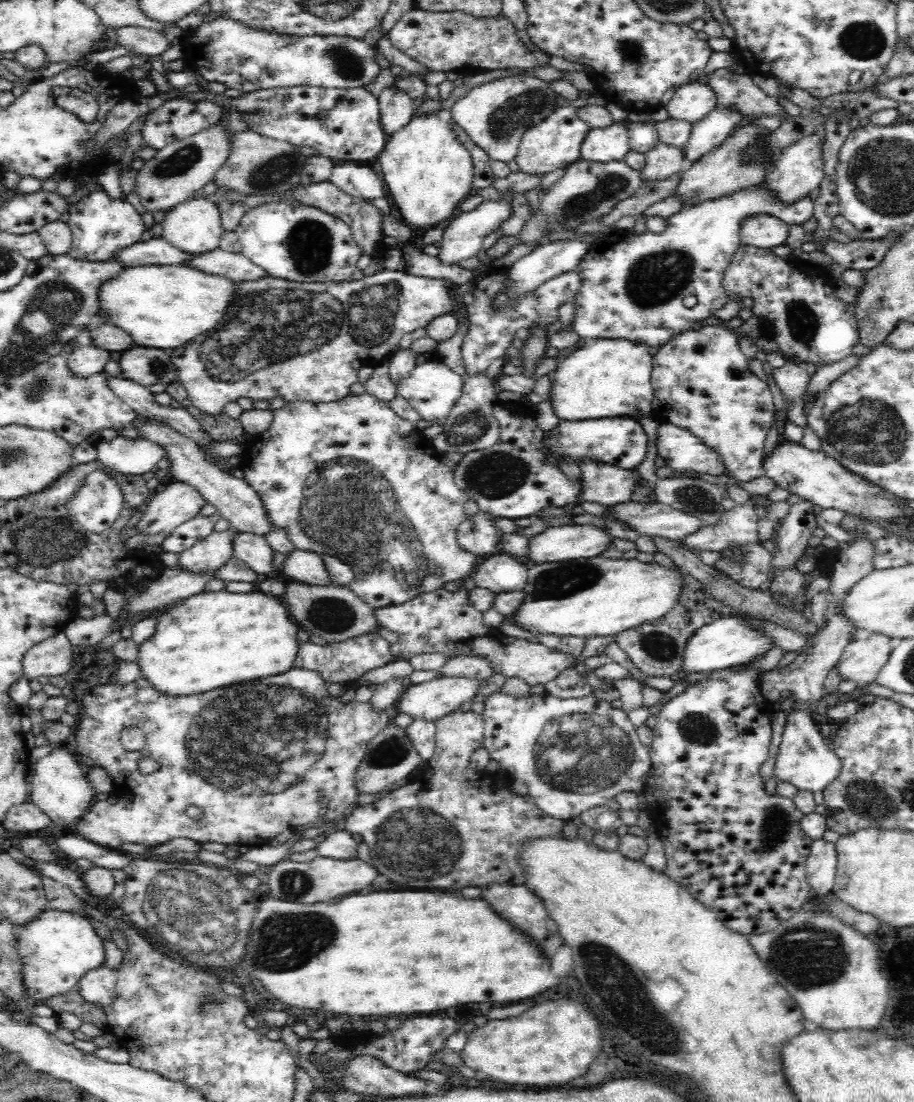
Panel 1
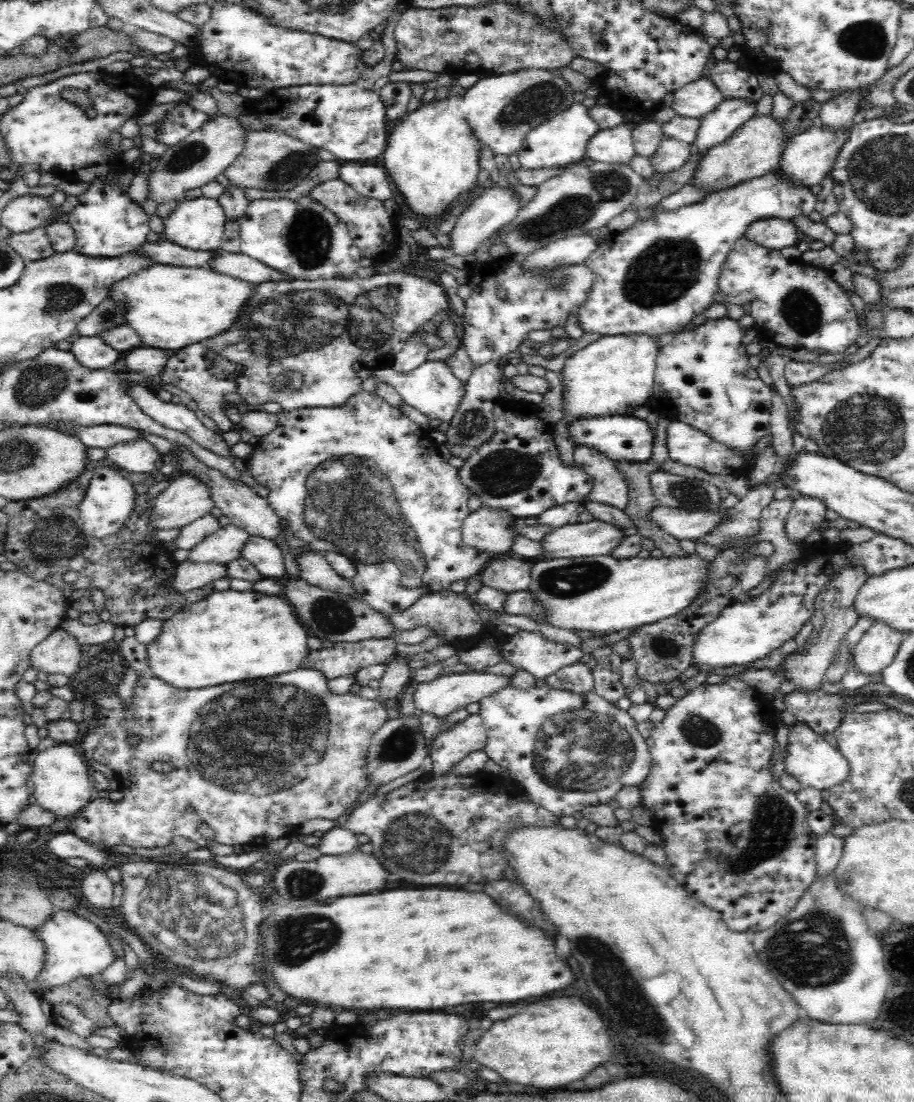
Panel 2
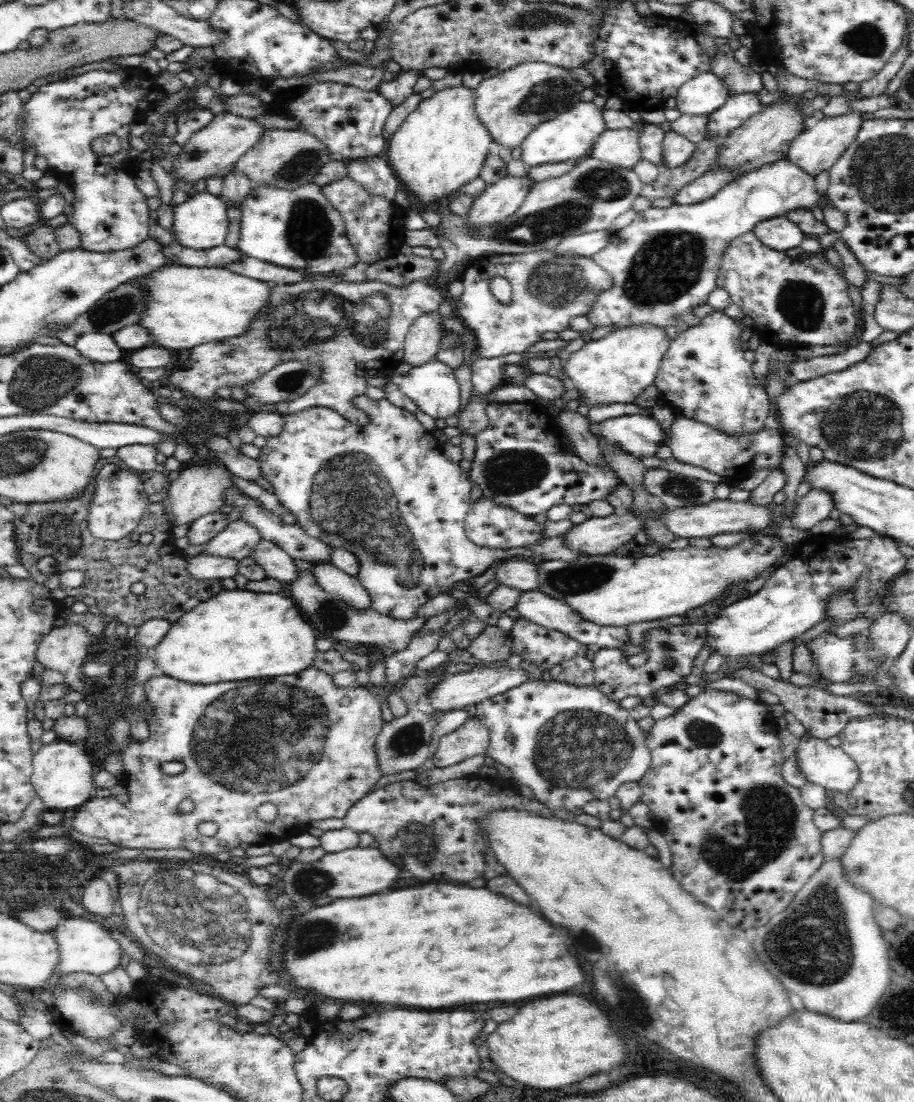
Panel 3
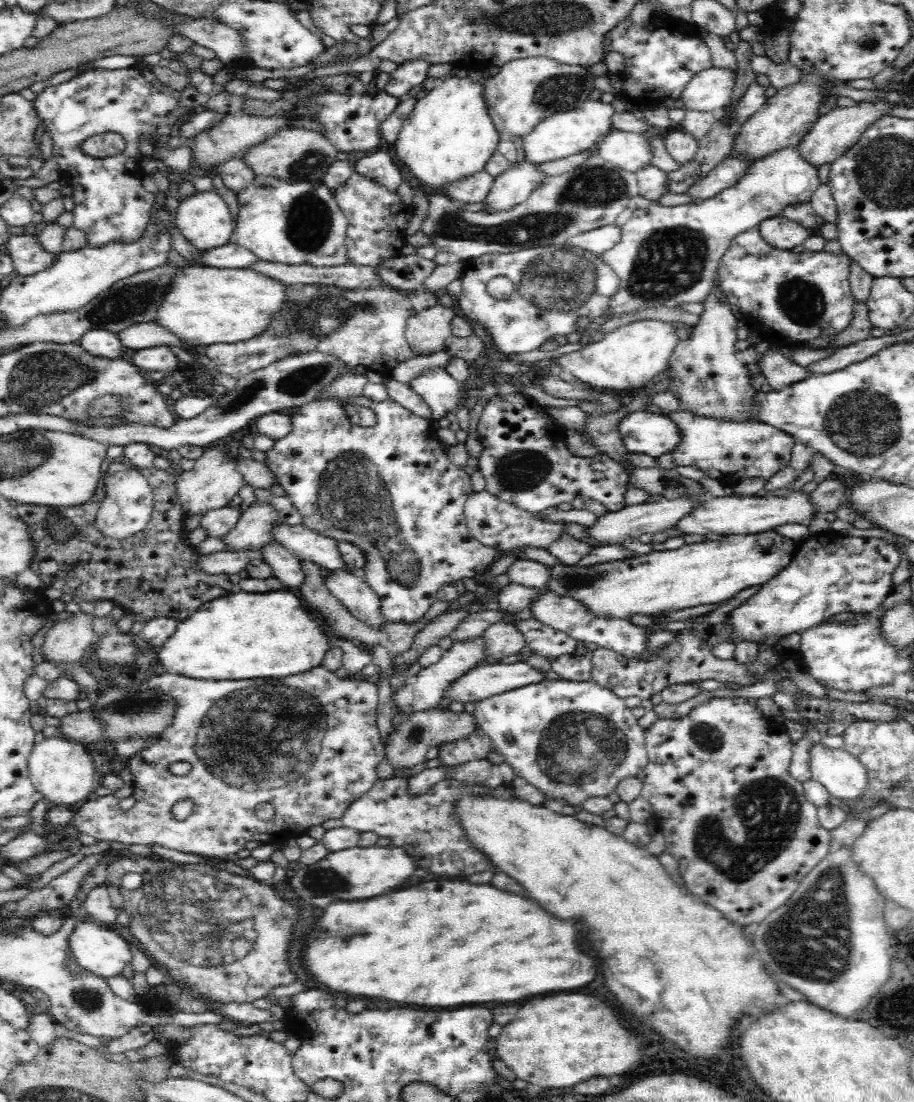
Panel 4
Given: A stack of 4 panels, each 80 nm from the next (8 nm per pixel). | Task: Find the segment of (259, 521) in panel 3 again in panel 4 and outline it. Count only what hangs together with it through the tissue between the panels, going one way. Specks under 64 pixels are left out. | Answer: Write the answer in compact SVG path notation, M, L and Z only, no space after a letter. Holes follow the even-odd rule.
M284 522L273 524L272 541L284 547L299 561L308 561L327 570L341 568L346 571L342 557L338 555L336 540L324 537L302 525L289 525Z

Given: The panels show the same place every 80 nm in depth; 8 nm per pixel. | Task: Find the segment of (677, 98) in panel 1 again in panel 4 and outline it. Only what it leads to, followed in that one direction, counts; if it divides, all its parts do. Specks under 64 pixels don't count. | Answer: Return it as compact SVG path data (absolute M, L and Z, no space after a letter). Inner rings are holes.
M708 67L686 82L679 96L680 108L698 112L723 109L735 88L732 70Z

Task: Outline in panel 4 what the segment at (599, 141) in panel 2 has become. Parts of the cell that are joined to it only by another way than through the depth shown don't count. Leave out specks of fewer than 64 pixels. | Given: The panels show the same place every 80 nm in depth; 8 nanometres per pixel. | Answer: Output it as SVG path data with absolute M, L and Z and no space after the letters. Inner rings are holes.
M611 129L593 149L602 161L610 162L630 173L637 173L651 164L651 142L639 132Z

